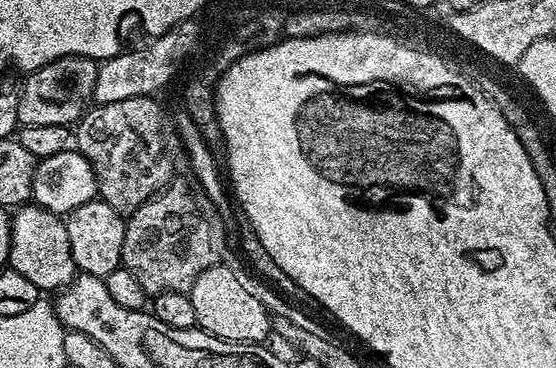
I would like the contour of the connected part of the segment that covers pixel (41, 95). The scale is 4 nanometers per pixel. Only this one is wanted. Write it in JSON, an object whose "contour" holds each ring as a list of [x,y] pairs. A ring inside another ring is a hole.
{"contour":[[[70,55],[46,63],[40,69],[27,74],[24,86],[18,89],[18,119],[21,125],[67,125],[75,126],[84,116],[92,101],[92,92],[100,74],[97,62],[88,57]]]}

